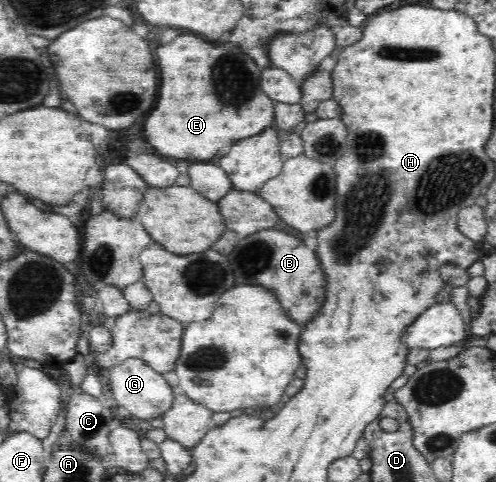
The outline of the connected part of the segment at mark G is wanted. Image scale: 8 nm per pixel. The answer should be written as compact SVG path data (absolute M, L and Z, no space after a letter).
M123 359L119 364L108 368L105 372L105 387L112 393L119 406L128 409L133 422L154 420L161 417L171 406L173 400L172 388L162 377L141 359Z

